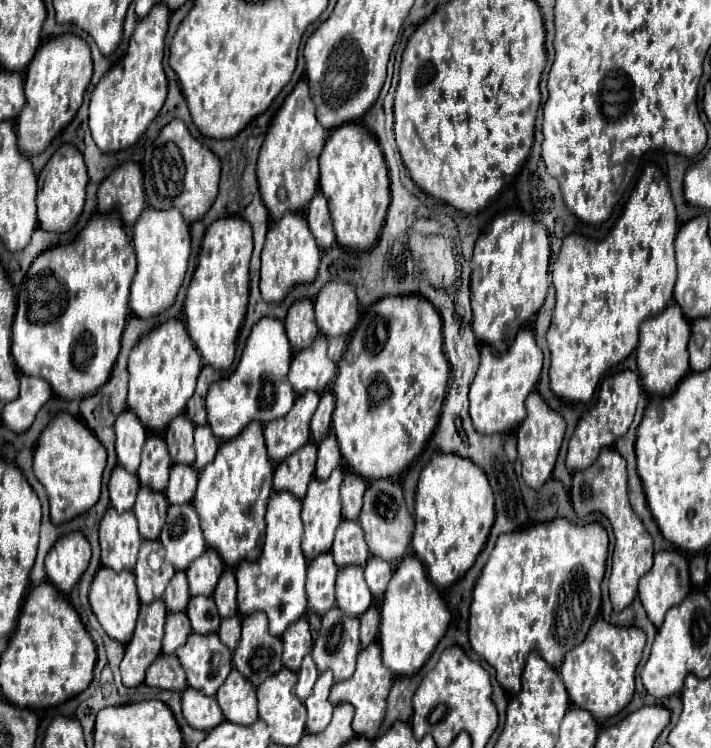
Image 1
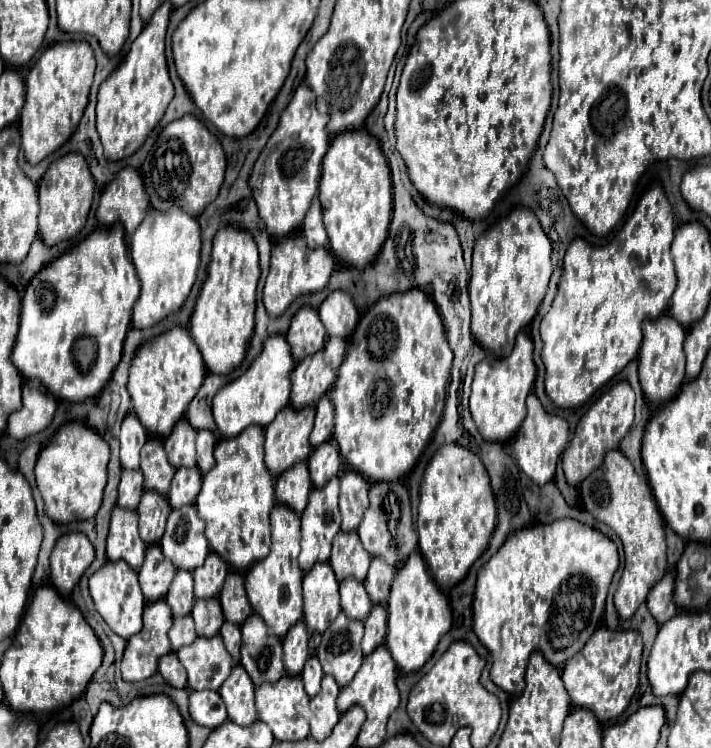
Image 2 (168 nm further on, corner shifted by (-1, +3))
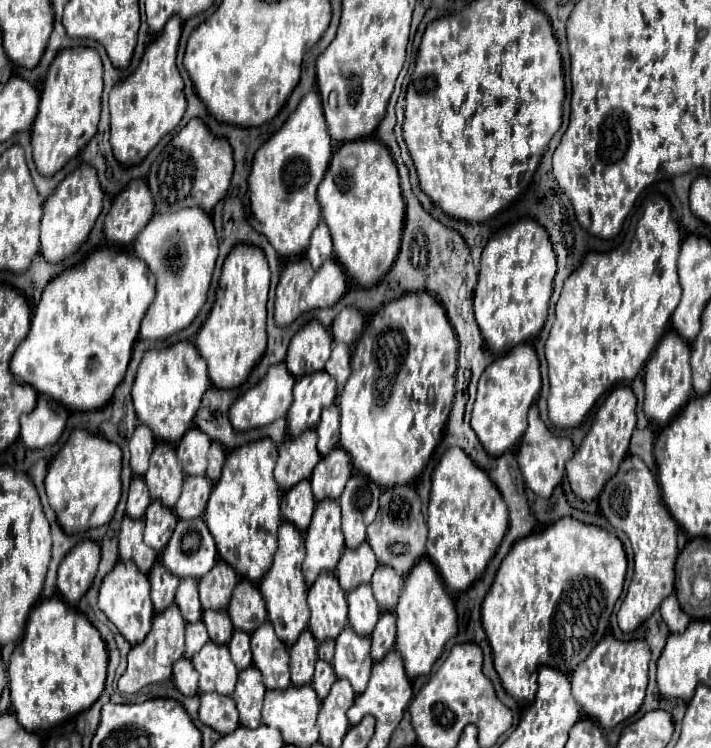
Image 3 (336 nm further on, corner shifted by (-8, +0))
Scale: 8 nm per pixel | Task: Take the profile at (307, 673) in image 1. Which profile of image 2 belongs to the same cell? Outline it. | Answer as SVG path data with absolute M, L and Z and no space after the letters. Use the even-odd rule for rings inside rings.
M311 656L301 672L301 678L303 678L303 684L305 684L305 692L307 696L315 696L319 692L319 684L321 684L321 678L323 678L323 670L321 670L321 664L317 660L317 656Z

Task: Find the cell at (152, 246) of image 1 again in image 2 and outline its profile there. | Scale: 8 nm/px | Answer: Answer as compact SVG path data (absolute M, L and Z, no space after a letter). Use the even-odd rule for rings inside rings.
M151 208L145 220L133 232L129 248L137 278L141 282L141 294L133 306L133 326L149 328L171 312L177 312L189 296L199 266L201 230L197 220L181 208L169 208L165 212Z

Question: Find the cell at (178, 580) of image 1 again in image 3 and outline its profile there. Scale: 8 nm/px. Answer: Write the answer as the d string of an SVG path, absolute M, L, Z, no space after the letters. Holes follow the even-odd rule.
M182 579L176 591L176 605L180 607L188 623L198 623L202 619L202 607L198 601L198 583L194 579Z

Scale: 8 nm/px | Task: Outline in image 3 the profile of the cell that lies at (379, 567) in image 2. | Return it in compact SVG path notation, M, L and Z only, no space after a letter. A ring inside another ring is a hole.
M380 565L372 577L372 591L378 607L382 611L392 611L398 603L398 595L402 591L402 577L386 565Z

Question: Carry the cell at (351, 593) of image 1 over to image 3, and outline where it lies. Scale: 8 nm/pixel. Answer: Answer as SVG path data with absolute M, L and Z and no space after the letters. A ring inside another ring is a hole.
M360 585L348 593L348 625L358 633L370 637L380 619L380 609L374 603L370 585Z

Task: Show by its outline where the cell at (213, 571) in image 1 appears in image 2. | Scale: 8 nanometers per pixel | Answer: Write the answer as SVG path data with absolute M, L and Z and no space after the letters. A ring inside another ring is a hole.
M211 552L205 560L203 566L195 568L193 578L195 578L195 598L215 598L221 592L223 580L227 576L227 562Z

